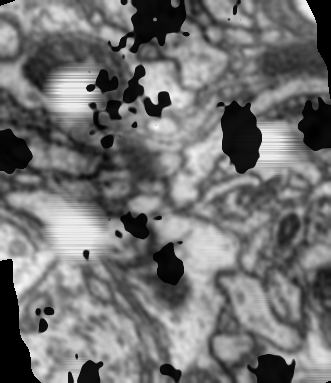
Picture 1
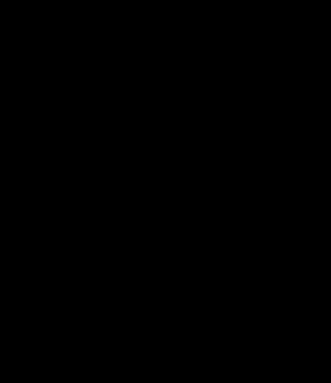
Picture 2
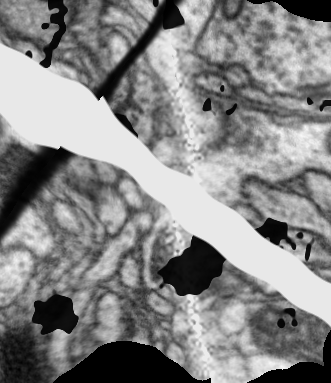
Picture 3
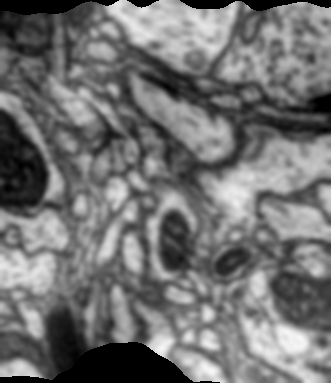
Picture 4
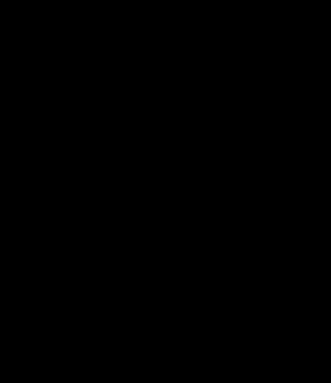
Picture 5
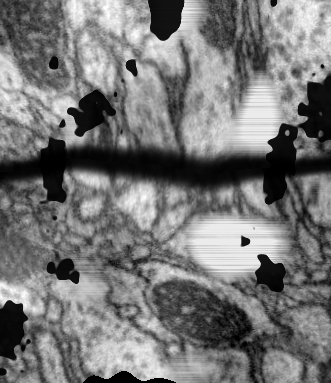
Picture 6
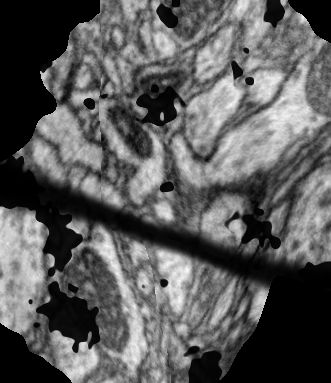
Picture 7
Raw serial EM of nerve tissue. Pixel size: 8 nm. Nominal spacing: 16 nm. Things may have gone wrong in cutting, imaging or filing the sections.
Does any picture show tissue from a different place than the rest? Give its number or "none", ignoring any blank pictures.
none

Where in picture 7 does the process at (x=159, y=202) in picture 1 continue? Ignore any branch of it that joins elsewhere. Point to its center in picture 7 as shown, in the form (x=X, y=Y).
(x=167, y=211)

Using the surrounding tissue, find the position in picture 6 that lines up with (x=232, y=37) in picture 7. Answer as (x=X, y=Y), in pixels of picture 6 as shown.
(x=93, y=36)

